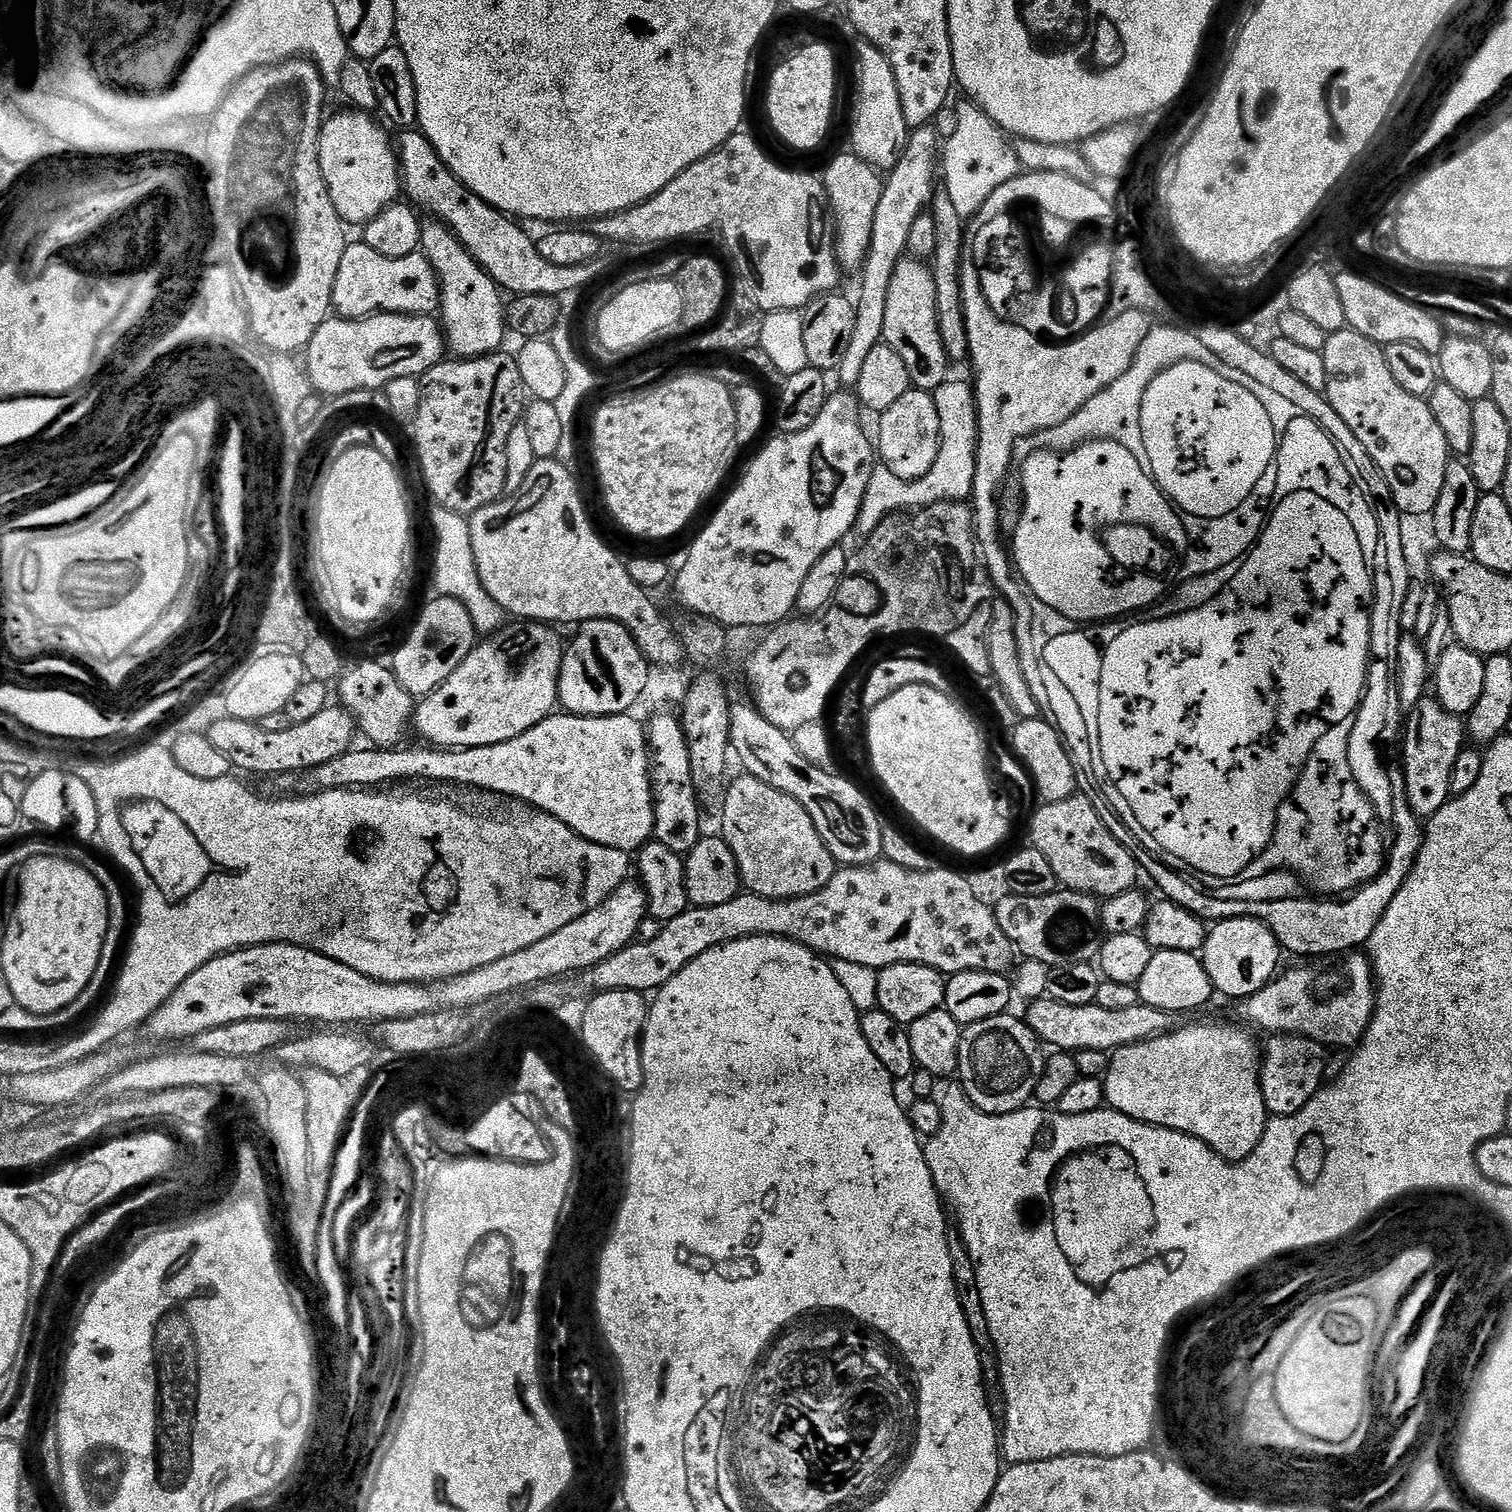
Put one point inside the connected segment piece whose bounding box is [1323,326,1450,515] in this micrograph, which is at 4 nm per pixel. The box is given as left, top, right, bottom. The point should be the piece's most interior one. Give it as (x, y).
(1396, 429)

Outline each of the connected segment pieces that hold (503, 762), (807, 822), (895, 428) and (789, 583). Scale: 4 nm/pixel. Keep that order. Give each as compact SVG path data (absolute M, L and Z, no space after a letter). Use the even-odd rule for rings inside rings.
M553 714L548 716L538 726L526 730L526 734L518 734L518 738L510 738L510 742L502 742L494 746L478 746L477 748L437 748L435 746L420 746L424 748L378 748L375 746L353 747L351 750L338 754L338 758L330 758L330 762L322 762L322 766L308 768L305 772L287 772L281 776L271 777L270 784L276 794L315 794L317 792L329 792L330 790L376 790L381 786L396 786L399 780L437 780L440 784L469 784L472 788L485 788L488 792L497 792L500 796L512 796L513 801L523 802L540 809L548 816L558 818L570 830L574 830L582 838L594 842L598 846L606 846L614 850L622 850L629 854L635 854L649 843L654 836L654 806L652 805L652 777L648 770L648 737L643 723L635 720L635 715L625 714L622 716L574 716L571 714Z
M740 774L733 784L731 781L727 785L719 808L719 835L730 846L740 871L741 885L751 895L767 900L793 900L822 890L822 886L826 886L826 882L834 878L838 865L826 842L822 842L822 834L818 834L810 814L806 814L806 810L802 810L802 806L794 802L794 798L782 794L782 790L774 790L774 786L766 786L766 782L758 778Z
M912 389L881 413L878 420L876 450L883 465L903 481L924 477L933 468L940 449L940 420L933 393Z
M848 390L833 391L828 397L828 401L822 406L822 414L806 426L806 430L801 432L790 432L787 434L773 435L773 440L753 458L748 464L748 469L744 472L744 477L736 484L736 489L724 500L724 505L712 516L712 521L701 530L696 536L696 541L692 544L692 549L688 552L688 557L684 560L684 565L680 568L680 573L675 573L676 596L689 608L692 614L697 617L704 617L723 625L728 630L733 628L764 628L771 629L777 624L783 624L797 611L798 592L802 587L802 582L810 570L814 569L814 564L831 548L837 547L841 543L840 539L856 528L856 520L860 516L860 507L866 494L866 486L870 486L872 471L878 466L878 456L874 451L873 441L868 441L868 436L864 433L864 428L860 425L860 412L862 405L855 395Z

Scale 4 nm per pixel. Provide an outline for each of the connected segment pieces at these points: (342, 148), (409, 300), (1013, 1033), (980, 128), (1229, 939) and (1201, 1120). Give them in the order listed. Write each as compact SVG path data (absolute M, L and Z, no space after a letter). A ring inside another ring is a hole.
M359 110L347 111L340 112L337 116L329 115L321 123L318 162L322 166L322 178L326 182L326 190L330 192L330 202L334 202L334 210L338 210L340 219L348 226L352 224L363 226L378 214L382 214L382 210L397 203L402 192L400 161L393 141L392 144L388 141L387 134L372 121L373 117L369 113Z
M352 242L344 249L342 262L338 262L332 306L335 315L345 320L365 320L379 312L432 316L440 307L440 283L421 251L406 254L406 258L386 258L386 254L370 250L363 242Z
M1013 1014L986 1018L967 1025L960 1033L958 1083L968 1100L982 1112L1001 1116L1018 1111L1035 1097L1038 1078L1042 1078L1045 1049L1027 1023Z
M961 101L954 106L958 119L955 133L942 148L942 180L946 182L944 191L950 194L950 202L959 216L970 220L994 190L1012 181L1021 173L1022 167L1007 135L972 101Z
M1235 916L1229 920L1215 921L1207 929L1207 936L1202 949L1206 974L1210 974L1213 989L1219 995L1221 992L1222 995L1229 996L1232 1002L1245 1000L1247 996L1258 994L1258 990L1265 988L1274 979L1281 967L1281 965L1279 966L1280 956L1282 957L1282 949L1280 943L1276 941L1276 935L1272 932L1271 924L1264 924L1252 916Z
M1236 1024L1178 1026L1175 1031L1146 1043L1117 1048L1111 1053L1108 1071L1102 1077L1107 1107L1143 1124L1197 1136L1224 1160L1235 1162L1250 1158L1258 1142L1262 1142L1270 1113L1260 1085L1261 1045L1258 1040L1256 1044L1252 1037L1255 1035L1247 1027Z

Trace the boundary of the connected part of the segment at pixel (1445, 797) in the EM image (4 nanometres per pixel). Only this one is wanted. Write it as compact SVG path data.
M1425 698L1418 702L1406 716L1402 728L1404 740L1405 795L1408 797L1412 813L1418 818L1427 818L1438 814L1452 796L1450 774L1454 774L1454 762L1458 754L1466 747L1466 724L1463 719L1450 710L1443 708L1434 698Z

